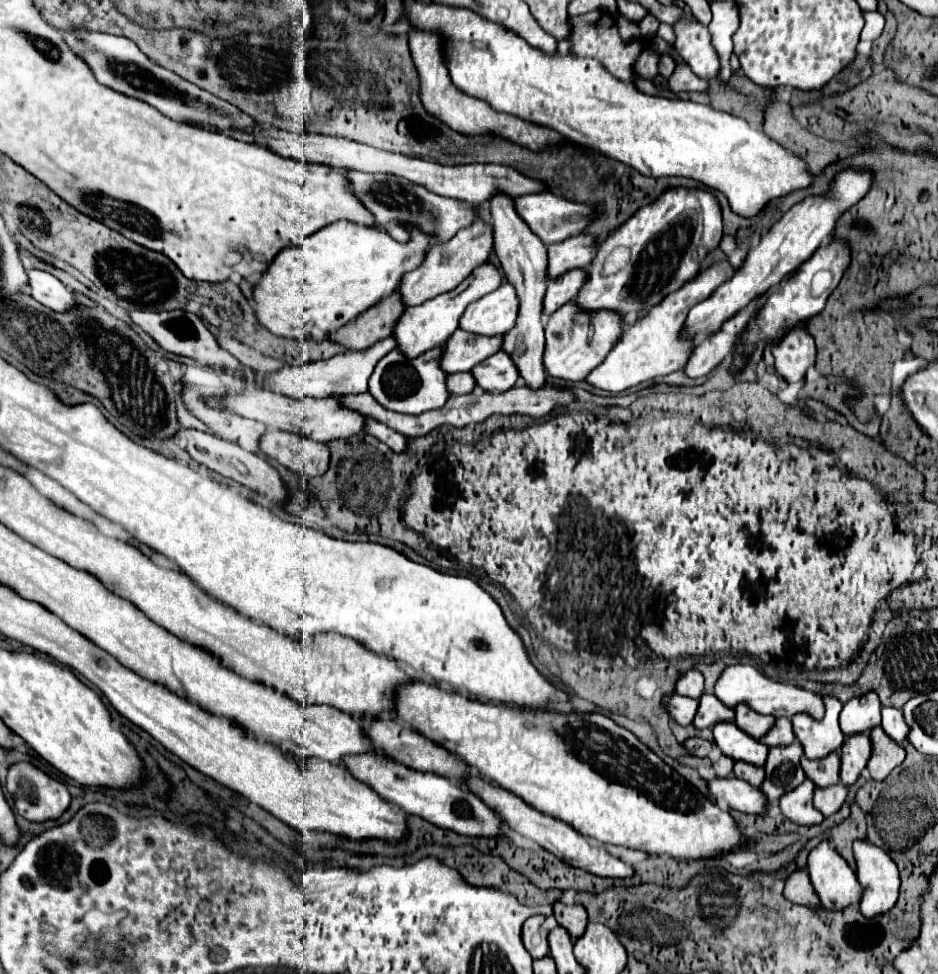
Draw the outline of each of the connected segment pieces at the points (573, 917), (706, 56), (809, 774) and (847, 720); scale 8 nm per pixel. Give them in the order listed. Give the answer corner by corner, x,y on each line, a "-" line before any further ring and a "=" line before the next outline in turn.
557,901
553,905
553,915
555,915
557,923
561,927
565,927
573,939
583,935
585,925
587,925
587,911
585,911
583,905
579,905
579,903
565,905
565,903
=
687,9
683,13
683,17
673,25
675,31
675,51
683,57
683,61
693,69
695,75
699,75
701,79
711,79
717,75
719,71
719,57
715,55
715,47
711,47
711,33
707,31
705,25
701,25
=
831,753
823,759
801,759
801,767
805,771
805,777
811,779
817,787
831,787
839,783
839,755
=
867,691
867,695
861,697
853,697
843,705
841,731
845,735
871,731
879,723
881,723
881,703
879,697
873,695
873,691

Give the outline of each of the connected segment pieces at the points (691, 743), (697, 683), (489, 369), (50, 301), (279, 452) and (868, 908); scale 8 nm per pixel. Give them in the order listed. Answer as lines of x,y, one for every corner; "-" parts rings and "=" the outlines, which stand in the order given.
689,737
689,739
685,739
683,747
685,747
691,755
695,755
695,757
707,757
709,751
711,751
711,743
705,741
705,739
701,739
701,737
=
697,669
687,671
677,681
675,691
677,691
677,695
685,695
685,697
691,697
691,699
699,699
703,695
703,675
=
499,351
485,359
483,363
475,365
471,373
477,385
491,393
509,391
519,377
519,371
515,371
515,361
511,359
511,355
505,355
505,351
=
25,269
29,277
29,293
33,299
43,303
45,307
53,311
67,311
77,301
73,299
71,291
51,273
39,271
39,269
=
267,429
259,439
259,449
267,457
277,459
283,467
305,477
323,475
329,465
329,451
325,443
317,443
295,433
=
857,839
853,841
853,855
855,855
855,863
857,863
857,881
861,885
861,903
859,909
861,913
871,919
875,915
881,915
885,911
889,911
899,895
899,871
897,865
893,863
893,859
877,845
869,843
867,839

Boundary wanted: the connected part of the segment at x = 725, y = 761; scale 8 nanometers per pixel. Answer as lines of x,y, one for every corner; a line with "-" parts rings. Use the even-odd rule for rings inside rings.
721,755
721,757
713,763
713,767
715,767
717,777
729,777
729,775
733,773
733,761
731,761
729,757
725,757
725,755

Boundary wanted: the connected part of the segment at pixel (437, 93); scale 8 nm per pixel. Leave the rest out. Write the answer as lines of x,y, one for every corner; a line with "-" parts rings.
417,29
409,31
409,35
411,35
409,37
411,55
413,55
415,67
417,67
419,77
421,77
421,99
423,99
423,105
427,107
427,111
431,115
435,115
437,119
447,123
451,129
461,131
461,133
469,133
469,135
479,135
479,133
489,133
491,131
495,135
511,139
517,145
525,145
525,147
529,147
533,151
541,151
549,143
557,145
559,141
567,141
567,139
559,137
559,133
555,133
551,129
543,129
539,125
533,125
529,121
517,119
513,115
493,111
487,103
483,103
479,99
473,99
473,97
465,95
463,91
457,91
457,87
449,79
447,67
443,63
443,55
439,53
439,37
437,35
429,35
425,31
417,31

